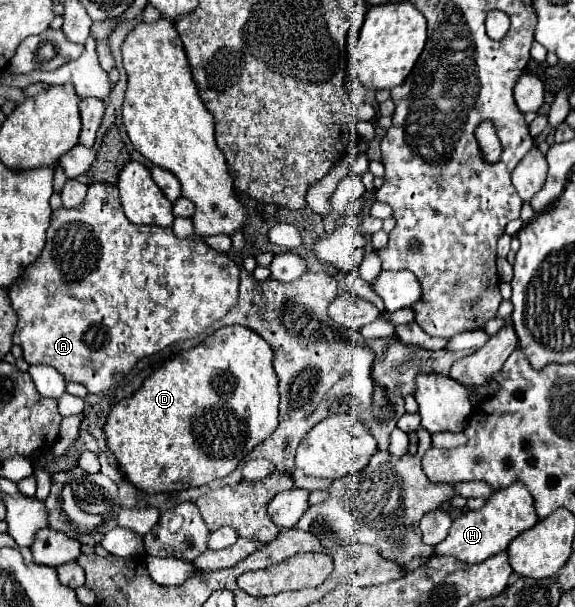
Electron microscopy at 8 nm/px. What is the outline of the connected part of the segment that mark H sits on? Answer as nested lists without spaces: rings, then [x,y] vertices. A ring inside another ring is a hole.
[[[514,482],[514,486],[500,488],[498,494],[494,494],[494,498],[488,498],[480,510],[472,510],[456,518],[450,526],[448,536],[434,546],[434,554],[452,556],[466,564],[480,564],[486,558],[508,550],[510,542],[520,532],[530,530],[536,522],[538,522],[538,516],[526,486],[522,486],[520,482]]]

